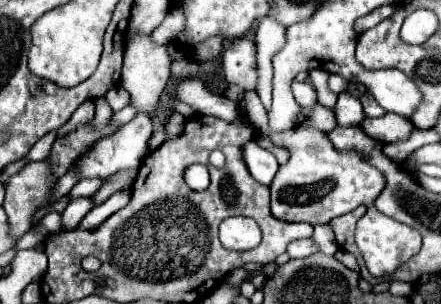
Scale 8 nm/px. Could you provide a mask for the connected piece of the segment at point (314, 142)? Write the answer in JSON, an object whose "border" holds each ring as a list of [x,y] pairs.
{"border":[[[250,91],[244,95],[244,99],[240,101],[240,107],[244,111],[244,115],[250,117],[250,121],[256,125],[258,133],[264,135],[268,133],[268,137],[280,145],[280,147],[286,147],[290,151],[290,161],[286,165],[282,165],[270,185],[270,191],[272,191],[272,215],[276,215],[276,219],[284,219],[284,221],[290,221],[290,223],[310,223],[310,225],[316,225],[316,223],[330,223],[334,217],[338,215],[344,215],[352,209],[356,209],[358,205],[366,205],[366,207],[372,207],[372,201],[380,195],[380,191],[384,189],[386,185],[386,177],[384,173],[380,173],[376,167],[372,167],[360,153],[356,153],[354,149],[348,149],[348,151],[338,151],[332,141],[328,139],[326,133],[322,131],[316,131],[316,129],[290,129],[290,131],[284,131],[284,133],[274,133],[274,131],[268,131],[268,117],[266,117],[266,111],[256,95],[256,91]]]}

